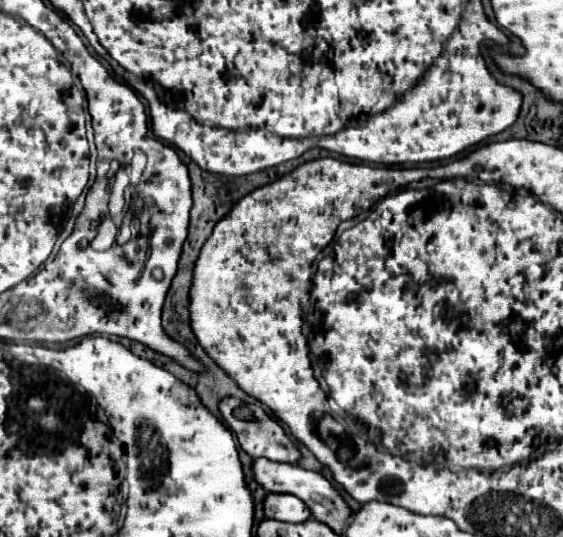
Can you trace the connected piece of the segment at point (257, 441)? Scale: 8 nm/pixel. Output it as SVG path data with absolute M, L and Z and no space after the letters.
M224 398L224 400L218 404L218 410L220 410L220 414L224 416L226 424L230 426L230 430L236 432L236 436L240 438L240 446L242 446L252 458L264 456L264 458L268 458L268 460L288 462L288 464L296 464L296 462L300 460L298 448L288 440L288 436L284 434L282 426L280 426L274 418L270 418L260 404L244 404L244 402L238 400L238 398Z

